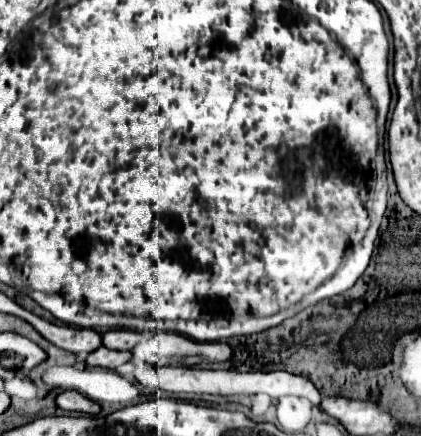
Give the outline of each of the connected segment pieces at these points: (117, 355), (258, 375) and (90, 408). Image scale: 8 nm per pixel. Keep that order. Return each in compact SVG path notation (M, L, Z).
M99 346L95 352L91 352L85 360L87 366L101 366L101 368L109 368L115 370L117 366L125 364L131 360L131 352L117 352L117 350L109 350Z
M139 364L133 372L133 378L141 384L141 386L149 386L149 388L159 388L163 392L195 392L195 394L221 394L221 396L231 396L231 394L269 394L271 398L279 398L279 396L303 396L309 398L309 402L313 406L319 406L321 402L321 394L317 390L317 386L305 378L305 376L297 376L297 374L289 374L289 372L235 372L235 370L201 370L201 368L187 368L187 366L167 366L167 368L159 368L159 366L149 366L149 364Z
M65 390L65 392L59 392L55 396L55 404L61 408L61 410L67 410L67 412L83 412L83 414L99 414L101 406L95 402L95 400L89 400L87 396L83 396L81 392L77 390Z

